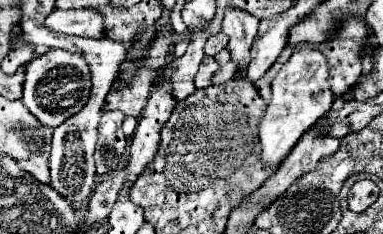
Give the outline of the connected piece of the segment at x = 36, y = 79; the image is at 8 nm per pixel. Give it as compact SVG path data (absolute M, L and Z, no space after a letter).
M53 49L43 57L37 57L31 63L27 63L21 101L43 125L51 129L61 125L73 113L81 111L89 99L89 93L91 93L91 73L89 73L87 61L79 53Z

